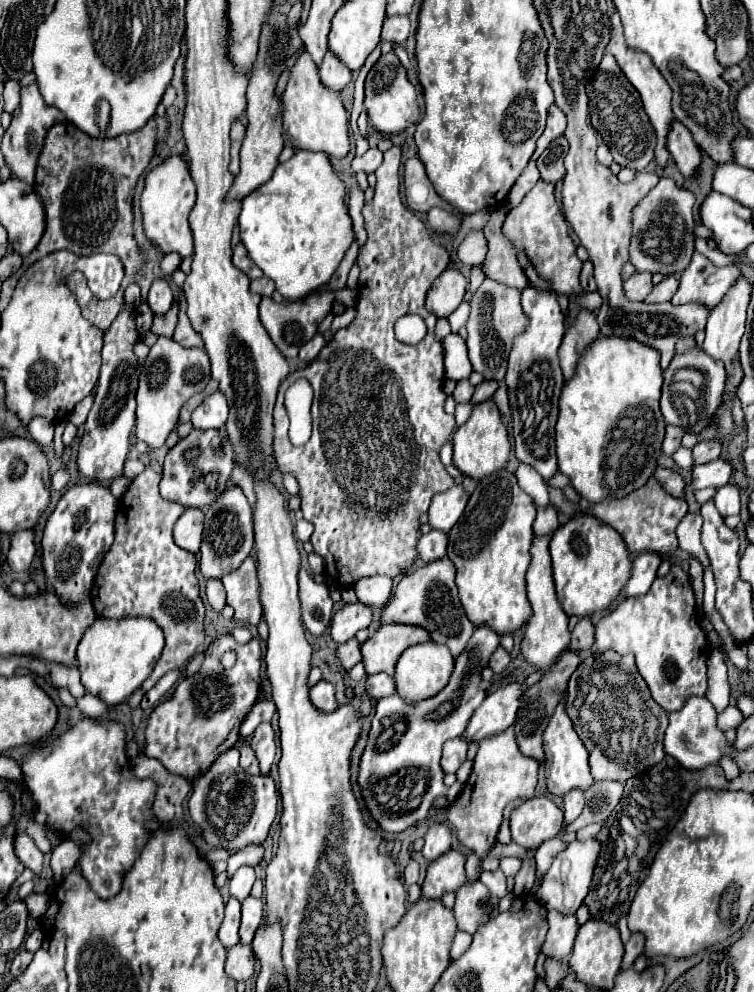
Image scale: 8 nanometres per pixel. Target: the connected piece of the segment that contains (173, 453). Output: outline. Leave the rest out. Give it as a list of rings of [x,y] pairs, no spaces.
[[[192,430],[166,454],[160,494],[164,500],[180,502],[186,508],[208,508],[226,490],[232,466],[234,466],[234,452],[224,432]]]

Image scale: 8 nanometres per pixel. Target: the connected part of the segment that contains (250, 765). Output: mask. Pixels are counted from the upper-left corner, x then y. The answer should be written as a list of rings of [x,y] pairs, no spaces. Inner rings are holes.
[[[242,740],[236,744],[236,748],[240,750],[240,766],[246,774],[250,776],[258,776],[260,768],[258,768],[258,758],[254,754],[254,750],[248,744],[242,744]]]

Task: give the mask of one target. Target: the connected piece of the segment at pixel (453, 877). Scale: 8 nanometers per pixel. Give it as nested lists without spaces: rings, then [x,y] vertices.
[[[448,850],[428,866],[426,880],[422,884],[422,896],[428,900],[440,900],[446,892],[456,892],[466,882],[464,854]]]

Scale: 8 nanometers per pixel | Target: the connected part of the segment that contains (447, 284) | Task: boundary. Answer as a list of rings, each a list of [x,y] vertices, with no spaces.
[[[456,268],[444,270],[440,274],[440,278],[436,278],[432,288],[428,290],[426,308],[438,318],[450,316],[464,300],[466,284],[468,284],[468,280],[462,276],[460,270],[456,270]]]

